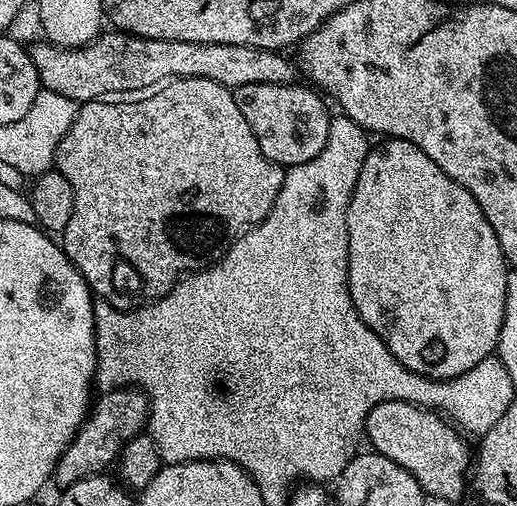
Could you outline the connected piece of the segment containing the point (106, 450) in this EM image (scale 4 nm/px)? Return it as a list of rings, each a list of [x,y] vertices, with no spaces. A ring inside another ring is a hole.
[[[112,389],[101,394],[98,402],[95,400],[89,406],[86,419],[76,431],[72,443],[60,455],[54,468],[53,484],[58,484],[59,490],[72,487],[72,483],[80,483],[80,479],[97,477],[105,474],[106,469],[115,464],[127,441],[139,436],[146,428],[146,418],[150,416],[150,403],[141,389]]]

